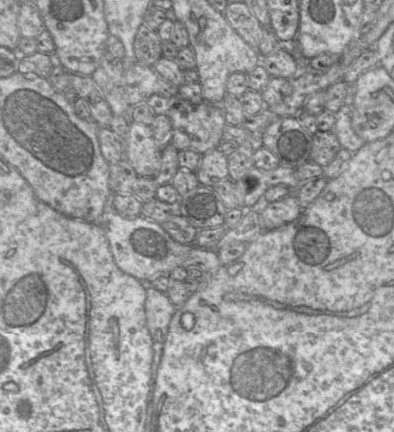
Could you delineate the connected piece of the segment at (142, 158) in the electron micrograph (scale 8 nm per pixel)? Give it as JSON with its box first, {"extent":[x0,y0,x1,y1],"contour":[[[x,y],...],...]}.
{"extent":[124,122,162,178],"contour":[[[130,122],[124,158],[141,176],[154,178],[161,166],[162,149],[154,139],[151,125]]]}

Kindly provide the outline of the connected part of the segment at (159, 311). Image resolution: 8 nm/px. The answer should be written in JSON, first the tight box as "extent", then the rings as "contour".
{"extent":[145,287,176,392],"contour":[[[146,287],[145,316],[146,326],[152,339],[152,392],[158,367],[161,363],[170,322],[176,311],[175,305],[165,293]]]}

